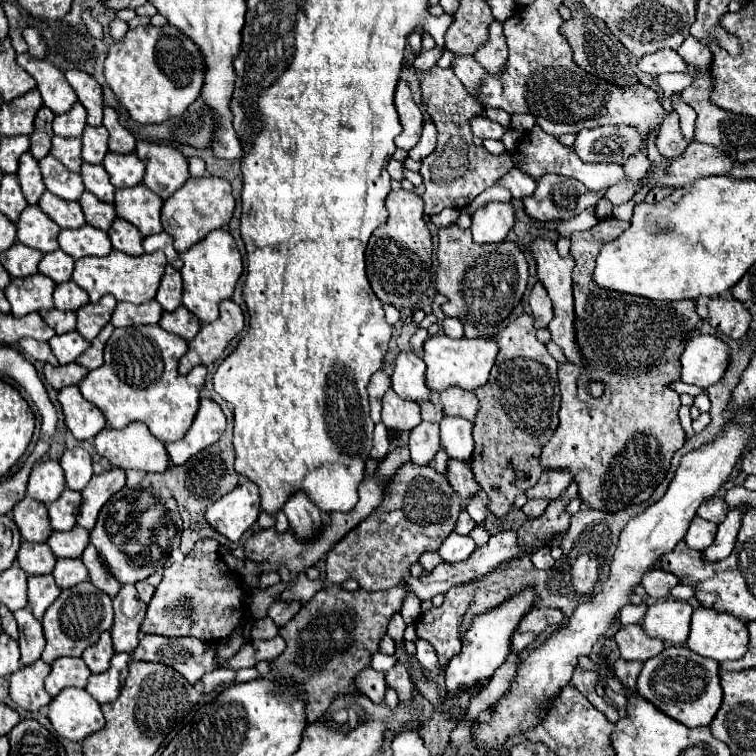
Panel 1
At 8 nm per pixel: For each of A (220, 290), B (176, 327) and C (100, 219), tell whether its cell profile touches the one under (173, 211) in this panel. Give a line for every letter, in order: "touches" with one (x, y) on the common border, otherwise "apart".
A: touches (202, 238)
B: apart
C: apart

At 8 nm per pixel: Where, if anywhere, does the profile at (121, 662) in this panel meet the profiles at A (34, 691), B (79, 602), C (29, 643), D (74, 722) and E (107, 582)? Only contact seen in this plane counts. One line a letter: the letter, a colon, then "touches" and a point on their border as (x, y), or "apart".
A: apart
B: apart
C: apart
D: touches (92, 696)
E: apart

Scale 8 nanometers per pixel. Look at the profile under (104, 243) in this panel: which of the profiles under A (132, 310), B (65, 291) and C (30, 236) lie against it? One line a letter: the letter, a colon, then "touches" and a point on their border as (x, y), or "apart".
A: apart
B: apart
C: touches (57, 239)

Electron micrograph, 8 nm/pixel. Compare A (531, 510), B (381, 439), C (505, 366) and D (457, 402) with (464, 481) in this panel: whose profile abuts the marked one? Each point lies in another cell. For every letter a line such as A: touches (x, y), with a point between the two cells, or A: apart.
A: apart
B: apart
C: touches (473, 479)
D: apart

